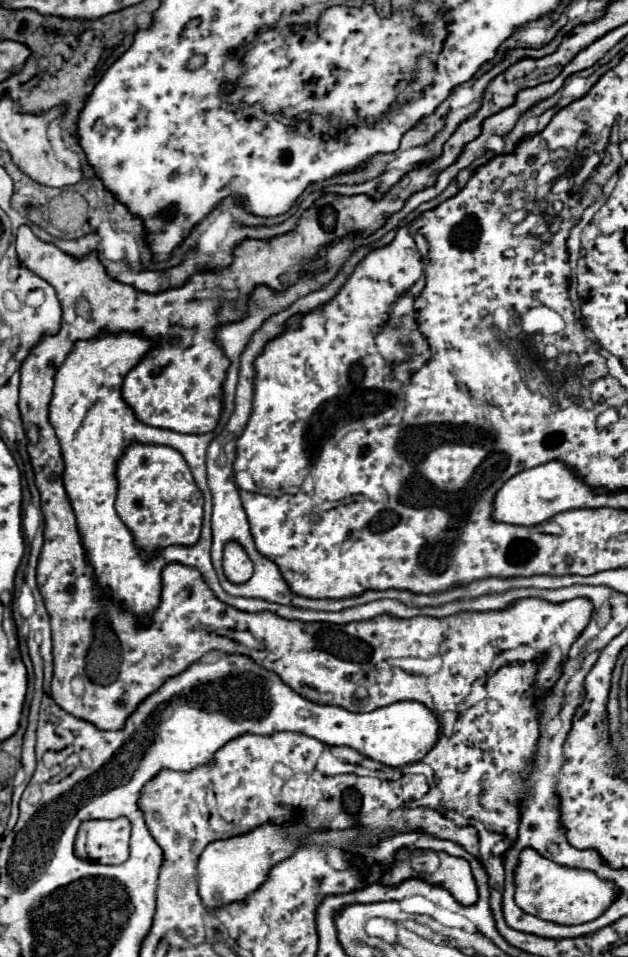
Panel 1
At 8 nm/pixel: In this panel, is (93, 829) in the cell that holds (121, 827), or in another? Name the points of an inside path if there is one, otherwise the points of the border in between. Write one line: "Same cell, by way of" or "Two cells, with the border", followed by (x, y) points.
Same cell, by way of (109, 835)

